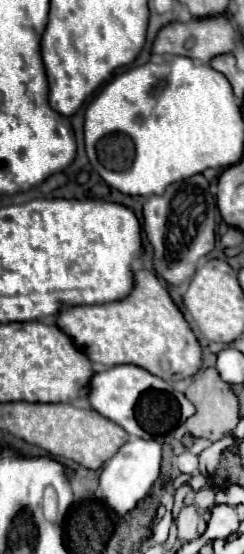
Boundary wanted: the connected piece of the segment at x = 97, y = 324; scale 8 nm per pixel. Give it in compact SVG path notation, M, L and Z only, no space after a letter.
M148 270L136 272L134 288L126 298L108 304L66 308L58 314L56 324L90 356L94 364L104 364L108 368L134 364L162 380L174 382L192 378L202 370L204 350L190 328L190 322L174 304L166 286Z

